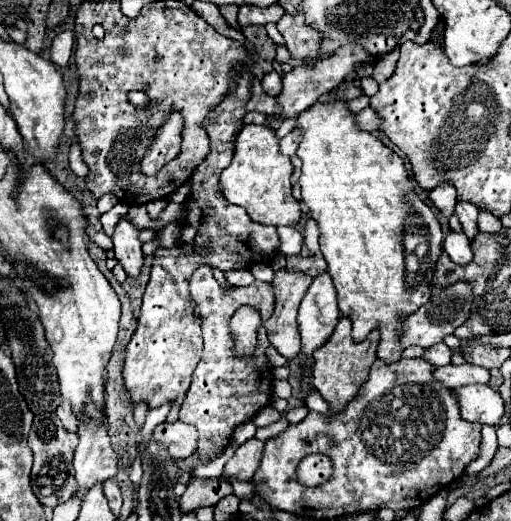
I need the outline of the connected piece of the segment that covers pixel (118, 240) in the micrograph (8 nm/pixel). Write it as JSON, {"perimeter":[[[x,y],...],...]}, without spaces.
{"perimeter":[[[123,216],[117,222],[115,234],[113,234],[113,244],[115,244],[113,252],[115,252],[115,258],[119,260],[119,264],[125,268],[125,272],[129,276],[137,276],[143,266],[143,252],[141,252],[139,230],[127,216]]]}

